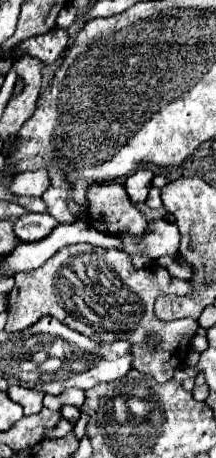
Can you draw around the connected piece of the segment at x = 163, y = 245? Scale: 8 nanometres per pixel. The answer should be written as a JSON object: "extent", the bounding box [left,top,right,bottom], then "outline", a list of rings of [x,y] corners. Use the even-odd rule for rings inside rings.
{"extent":[117,219,181,259],"outline":[[[155,219],[151,225],[147,225],[145,233],[137,241],[131,233],[121,233],[117,237],[123,243],[123,251],[127,251],[129,255],[147,255],[149,259],[175,255],[179,251],[179,241],[181,241],[177,225],[165,219]]]}

